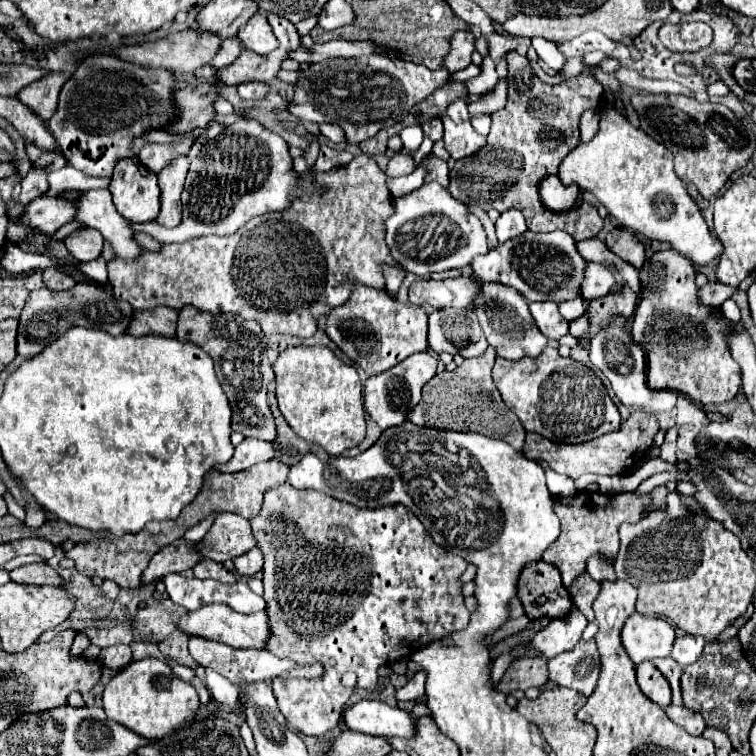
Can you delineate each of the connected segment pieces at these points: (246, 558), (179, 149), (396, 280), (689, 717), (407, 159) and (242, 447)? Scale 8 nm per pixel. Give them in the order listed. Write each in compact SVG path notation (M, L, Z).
M255 547L253 551L247 551L245 555L239 555L237 559L233 559L233 565L235 565L235 571L237 571L237 573L253 577L253 575L259 573L261 567L263 567L261 551Z
M183 137L181 141L175 141L175 143L165 143L165 145L159 145L159 143L147 143L141 153L139 153L139 161L143 165L147 165L153 173L159 173L165 165L169 165L177 155L183 155L183 153L189 153L189 149L193 147L195 139L191 137Z
M391 267L385 273L387 273L387 295L391 295L391 299L397 299L397 291L399 291L399 287L403 283L403 273L395 271Z
M669 705L669 707L665 707L665 713L671 721L681 725L691 735L701 735L703 729L705 729L703 717L695 711L691 711L691 709L683 707L683 705Z
M401 151L401 153L397 153L397 155L389 161L385 173L387 173L389 177L401 177L401 175L409 175L413 169L415 169L415 165L413 165L411 155L405 153L405 151Z
M245 438L235 447L234 454L225 463L225 467L233 471L241 471L251 467L253 463L269 461L273 459L273 455L275 455L275 447L271 443L257 438Z

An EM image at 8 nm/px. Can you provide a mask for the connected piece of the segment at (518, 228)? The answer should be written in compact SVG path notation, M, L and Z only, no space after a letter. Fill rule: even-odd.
M507 209L495 221L495 229L497 229L499 243L505 243L513 237L523 235L527 231L527 223L525 223L525 217L521 215L519 209Z

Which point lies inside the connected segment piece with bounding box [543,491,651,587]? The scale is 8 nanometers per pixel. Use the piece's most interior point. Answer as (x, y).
(590, 522)

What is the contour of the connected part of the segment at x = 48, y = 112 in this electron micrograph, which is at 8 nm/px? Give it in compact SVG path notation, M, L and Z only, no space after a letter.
M61 71L49 73L41 81L31 83L25 89L21 89L17 93L17 97L21 101L25 101L25 105L29 109L33 109L43 121L47 121L53 115L53 111L57 109L57 97L67 79L69 79L69 73L61 73Z

